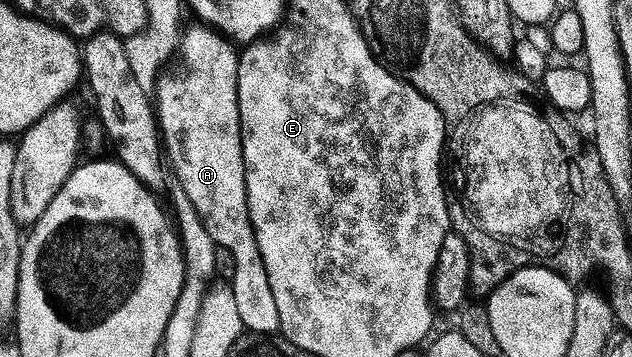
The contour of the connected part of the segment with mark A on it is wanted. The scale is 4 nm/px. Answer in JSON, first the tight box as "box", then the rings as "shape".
{"box":[156,25,280,335],"shape":[[[197,25],[185,32],[182,36],[182,46],[180,52],[180,60],[190,72],[186,75],[186,83],[165,83],[159,82],[156,90],[156,116],[160,128],[160,138],[168,156],[169,166],[178,174],[178,183],[182,186],[185,202],[191,203],[196,209],[202,226],[208,229],[208,233],[213,237],[215,243],[223,252],[226,251],[234,258],[234,281],[232,288],[237,302],[237,311],[240,312],[240,318],[243,322],[245,330],[251,335],[276,335],[280,331],[280,309],[276,309],[276,297],[272,293],[272,284],[268,282],[268,269],[264,269],[264,257],[260,257],[260,245],[256,241],[256,233],[254,226],[250,220],[250,210],[248,209],[248,189],[246,188],[246,166],[244,165],[244,149],[242,148],[242,122],[240,121],[240,101],[238,100],[238,61],[239,52],[236,50],[235,44],[231,40],[223,37],[219,32],[205,26]]]}

